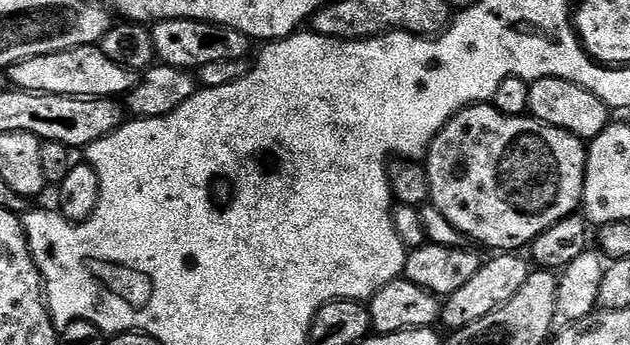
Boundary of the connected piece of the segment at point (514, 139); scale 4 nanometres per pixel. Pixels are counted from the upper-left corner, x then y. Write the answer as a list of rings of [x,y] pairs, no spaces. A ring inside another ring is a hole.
[[[480,103],[470,105],[468,109],[462,109],[456,117],[449,119],[449,123],[445,123],[445,127],[441,127],[441,131],[426,151],[425,164],[429,175],[430,204],[435,205],[437,211],[441,211],[441,215],[445,215],[445,219],[449,219],[449,223],[453,223],[453,227],[457,227],[457,231],[463,233],[464,238],[471,240],[472,237],[473,240],[495,249],[491,251],[519,251],[522,250],[522,245],[523,248],[530,246],[531,242],[537,239],[537,235],[549,231],[553,223],[561,223],[561,219],[576,216],[580,212],[587,166],[587,145],[580,137],[575,137],[569,131],[546,125],[543,121],[536,121],[530,115],[510,117],[502,113],[500,109],[496,109],[494,104]]]

